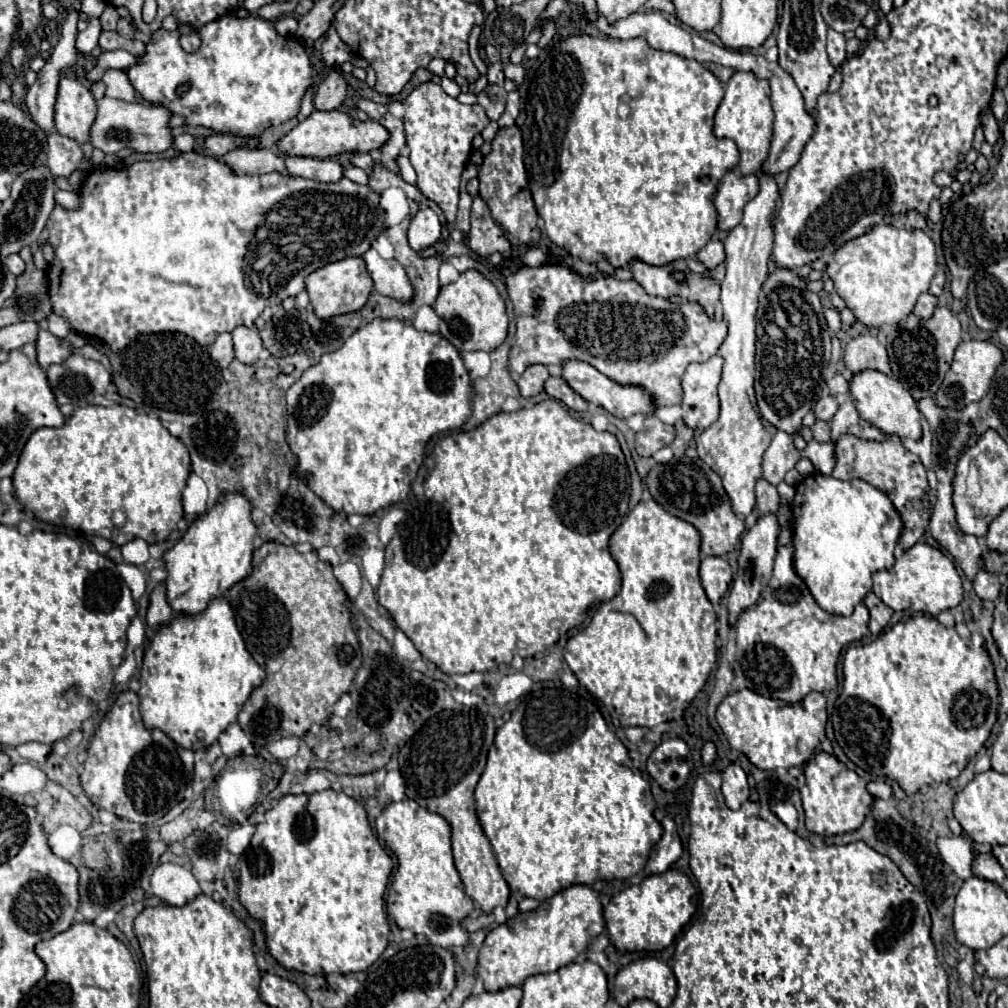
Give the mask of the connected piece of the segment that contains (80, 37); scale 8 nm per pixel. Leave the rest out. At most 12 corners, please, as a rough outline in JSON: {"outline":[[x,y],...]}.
{"outline":[[90,19],[86,31],[76,35],[76,47],[90,53],[98,45],[102,27]]}

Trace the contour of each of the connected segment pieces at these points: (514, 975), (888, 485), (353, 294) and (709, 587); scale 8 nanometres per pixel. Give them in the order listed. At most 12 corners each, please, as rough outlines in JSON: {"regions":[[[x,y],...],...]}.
{"regions":[[[566,887],[486,935],[486,991],[554,973],[604,929],[600,893]],[[844,435],[834,479],[884,491],[902,519],[898,547],[928,529],[928,479],[900,439]],[[362,257],[306,279],[320,319],[358,311],[374,285]],[[704,557],[700,581],[718,605],[730,587],[732,569],[722,557]]]}

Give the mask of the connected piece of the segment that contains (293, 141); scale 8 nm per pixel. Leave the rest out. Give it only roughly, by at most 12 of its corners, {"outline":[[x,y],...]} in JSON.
{"outline":[[314,109],[276,143],[282,157],[374,151],[388,131],[372,119]]}

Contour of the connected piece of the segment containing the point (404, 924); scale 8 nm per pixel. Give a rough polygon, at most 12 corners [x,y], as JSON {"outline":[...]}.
{"outline":[[412,799],[376,833],[398,857],[386,907],[430,937],[474,901],[454,867],[450,825]]}

